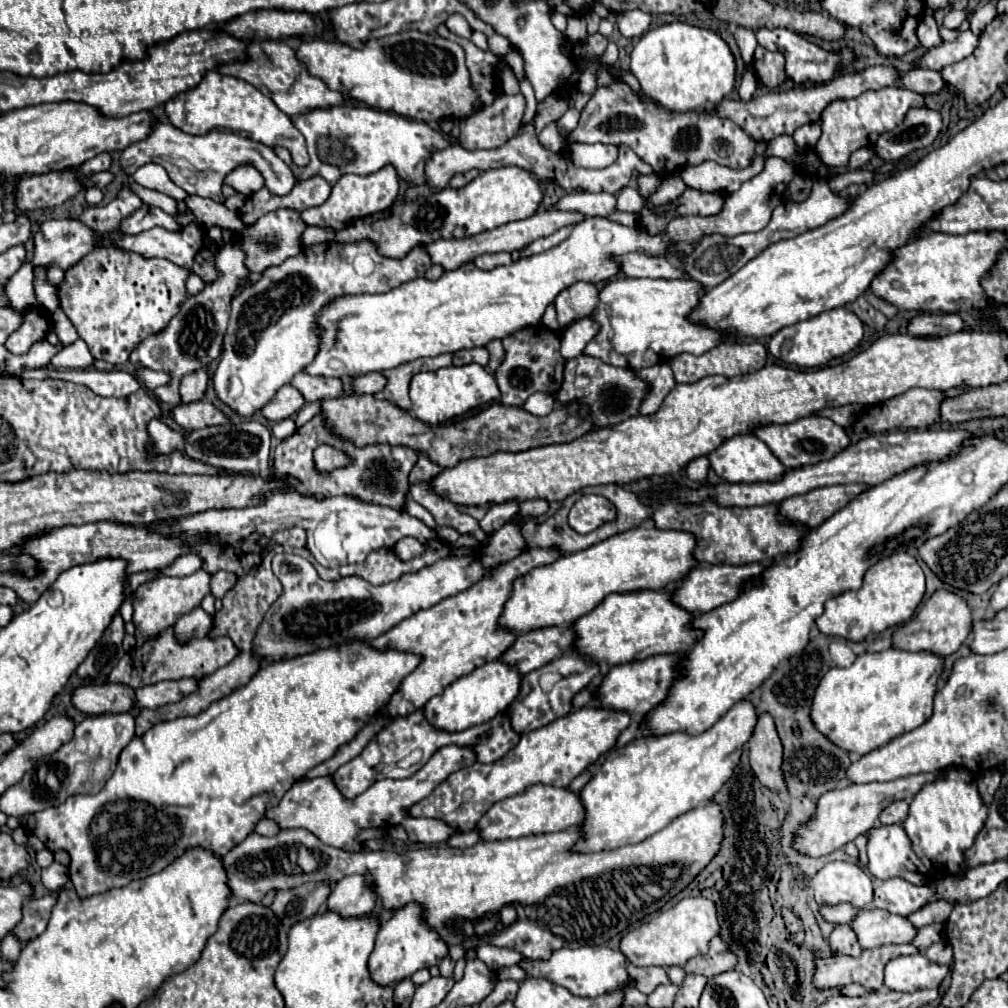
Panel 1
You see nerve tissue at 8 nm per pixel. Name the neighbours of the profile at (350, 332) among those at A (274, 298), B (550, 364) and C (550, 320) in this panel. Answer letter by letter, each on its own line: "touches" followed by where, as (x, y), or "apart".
A: touches (350, 294)
B: touches (520, 329)
C: touches (544, 311)

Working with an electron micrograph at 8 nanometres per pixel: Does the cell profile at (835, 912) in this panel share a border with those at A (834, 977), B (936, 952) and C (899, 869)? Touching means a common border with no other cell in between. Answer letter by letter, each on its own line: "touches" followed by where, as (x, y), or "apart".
A: apart
B: apart
C: apart

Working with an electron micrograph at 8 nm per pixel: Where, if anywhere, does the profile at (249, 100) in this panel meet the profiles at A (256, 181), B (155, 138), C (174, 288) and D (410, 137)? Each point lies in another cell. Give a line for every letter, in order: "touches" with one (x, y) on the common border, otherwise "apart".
A: apart
B: touches (220, 130)
C: apart
D: touches (288, 149)

